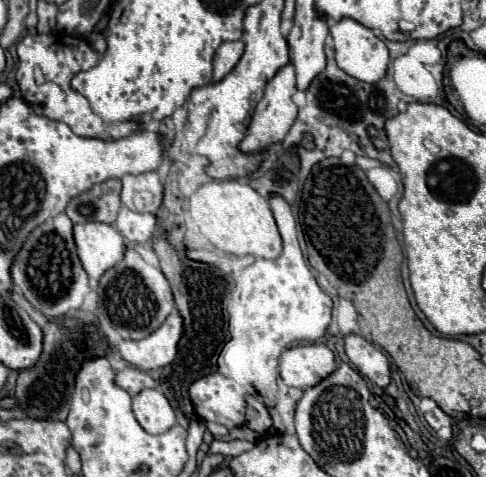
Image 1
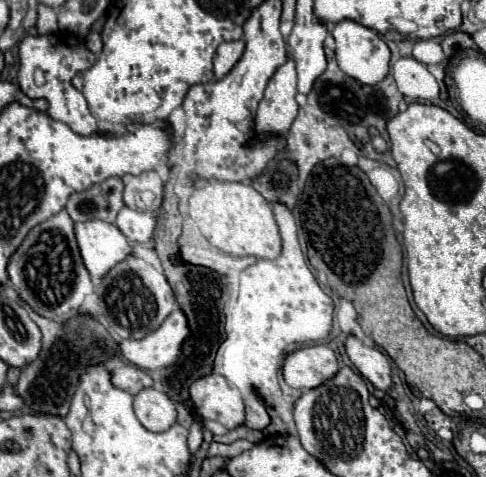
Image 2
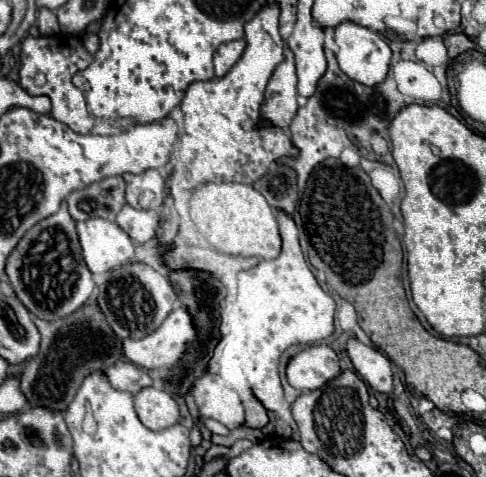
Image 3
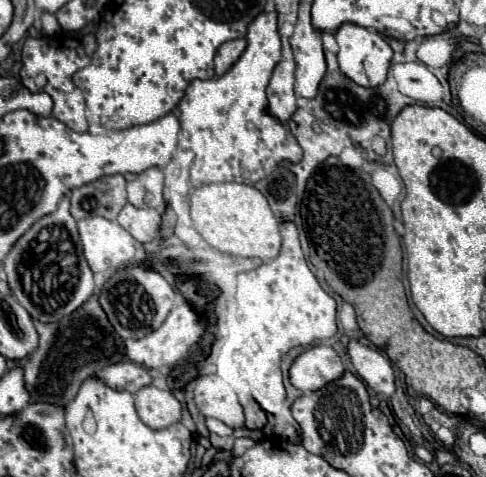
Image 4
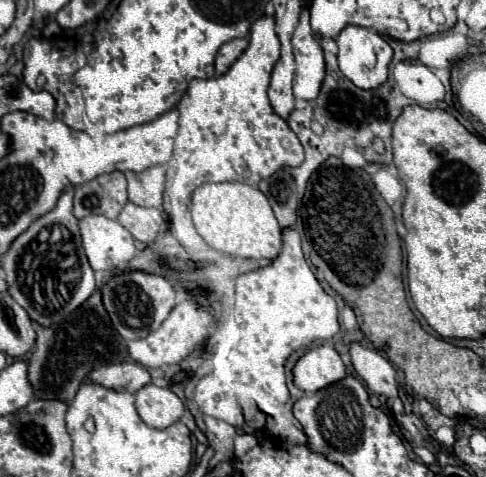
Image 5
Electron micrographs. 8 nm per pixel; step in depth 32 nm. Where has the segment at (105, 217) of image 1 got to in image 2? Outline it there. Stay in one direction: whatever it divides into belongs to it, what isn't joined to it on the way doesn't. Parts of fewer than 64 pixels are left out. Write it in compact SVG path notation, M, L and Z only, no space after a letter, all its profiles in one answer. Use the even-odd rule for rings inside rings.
M108 178L84 192L74 192L68 198L66 210L74 222L86 222L94 218L114 222L116 214L124 206L122 192L122 178Z

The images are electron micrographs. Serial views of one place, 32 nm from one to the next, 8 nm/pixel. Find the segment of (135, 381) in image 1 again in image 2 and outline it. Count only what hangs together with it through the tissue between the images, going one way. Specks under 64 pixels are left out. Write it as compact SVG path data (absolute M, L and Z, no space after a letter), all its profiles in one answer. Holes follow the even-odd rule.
M132 364L114 368L114 370L110 370L110 374L112 374L112 384L120 390L130 392L130 394L138 394L142 388L152 386L152 378L144 370L136 368Z

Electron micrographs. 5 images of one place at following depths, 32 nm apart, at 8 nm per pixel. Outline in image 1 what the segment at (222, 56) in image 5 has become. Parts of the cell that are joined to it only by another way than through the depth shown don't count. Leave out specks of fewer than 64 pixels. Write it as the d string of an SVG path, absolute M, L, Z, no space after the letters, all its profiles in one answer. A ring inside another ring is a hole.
M236 40L236 42L224 42L214 56L214 80L222 80L234 66L236 62L242 58L244 54L244 42Z

